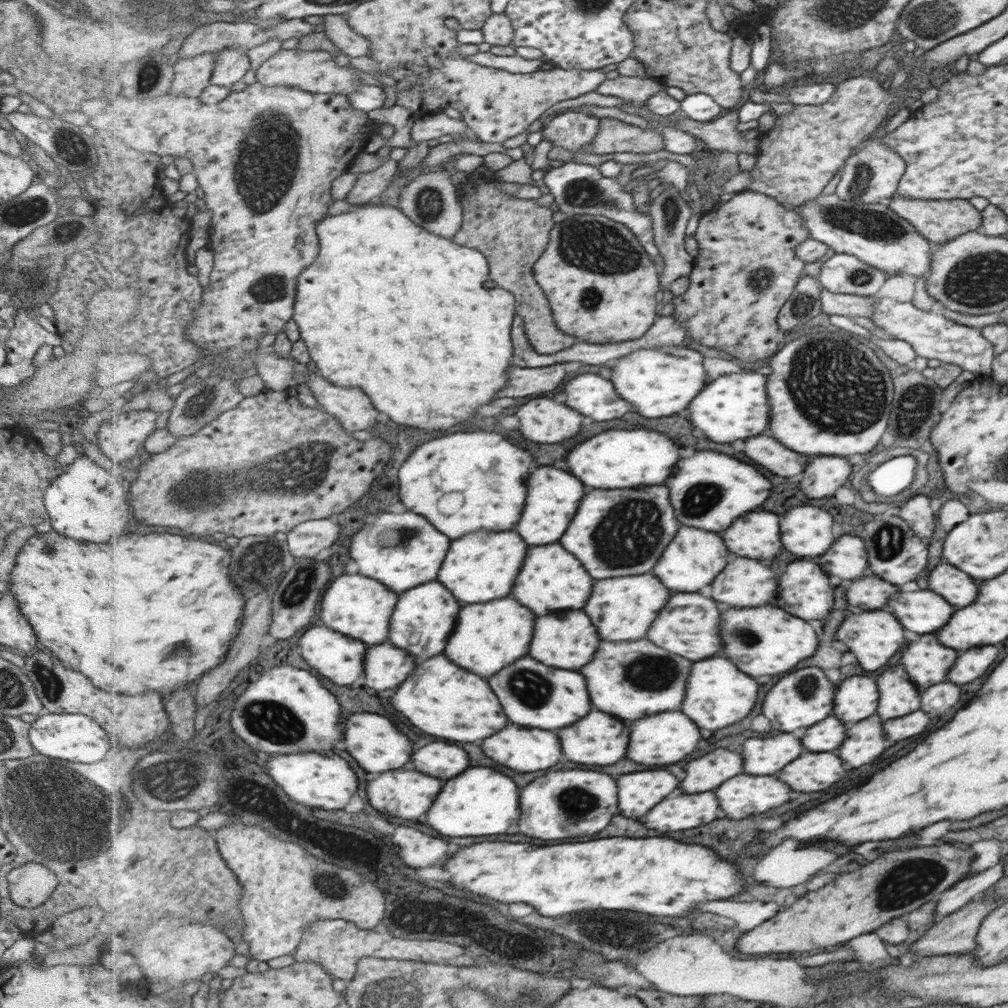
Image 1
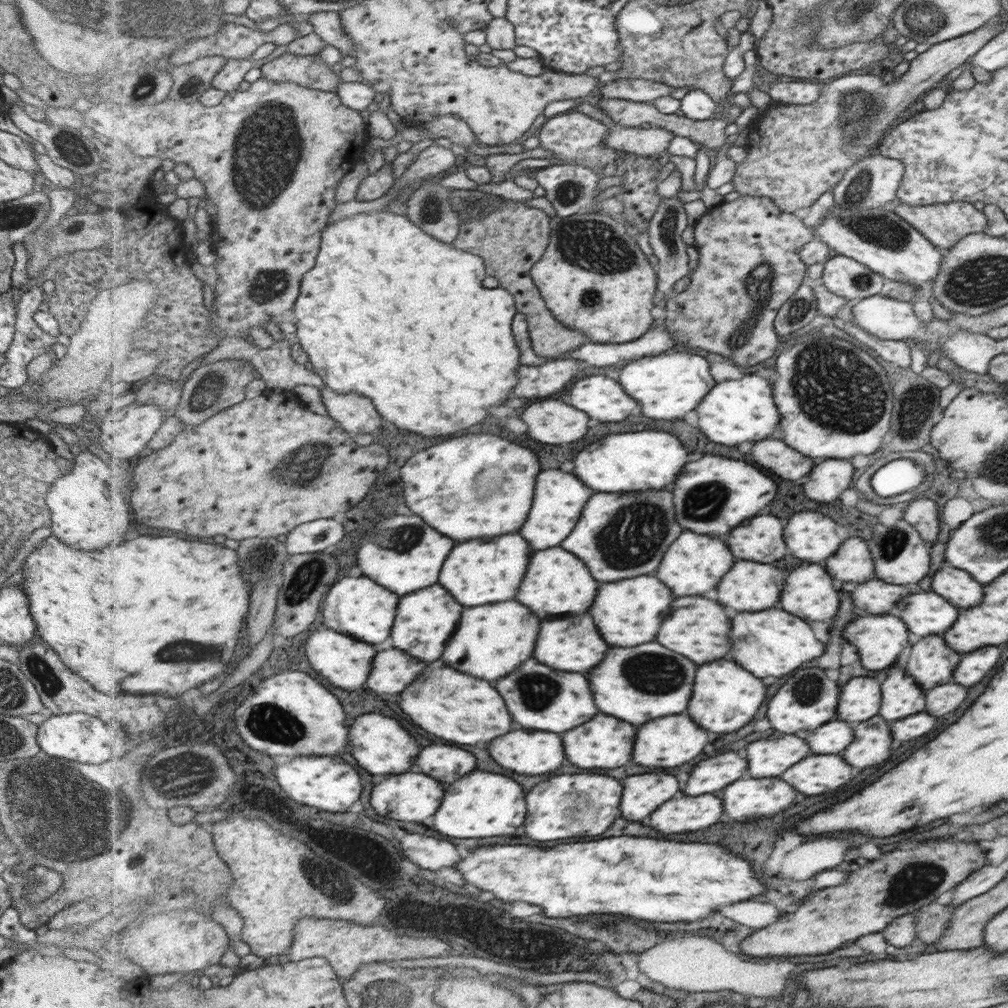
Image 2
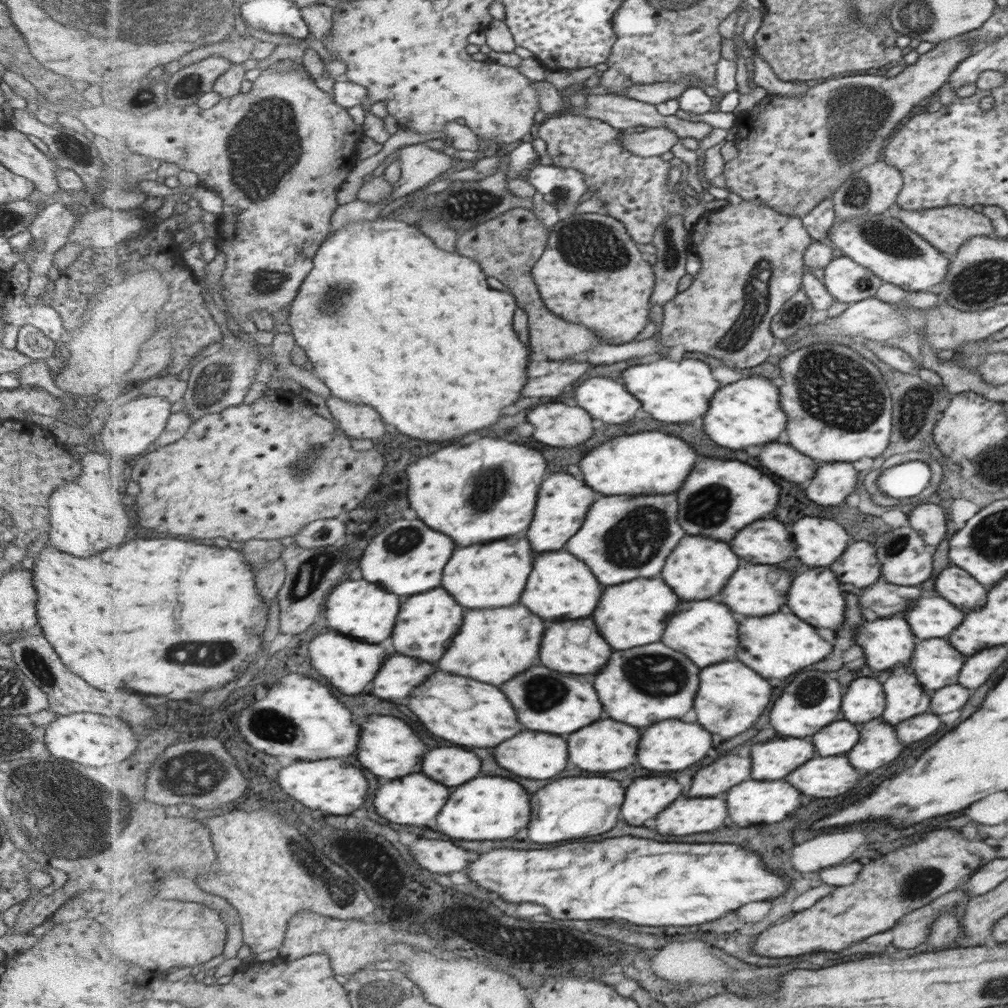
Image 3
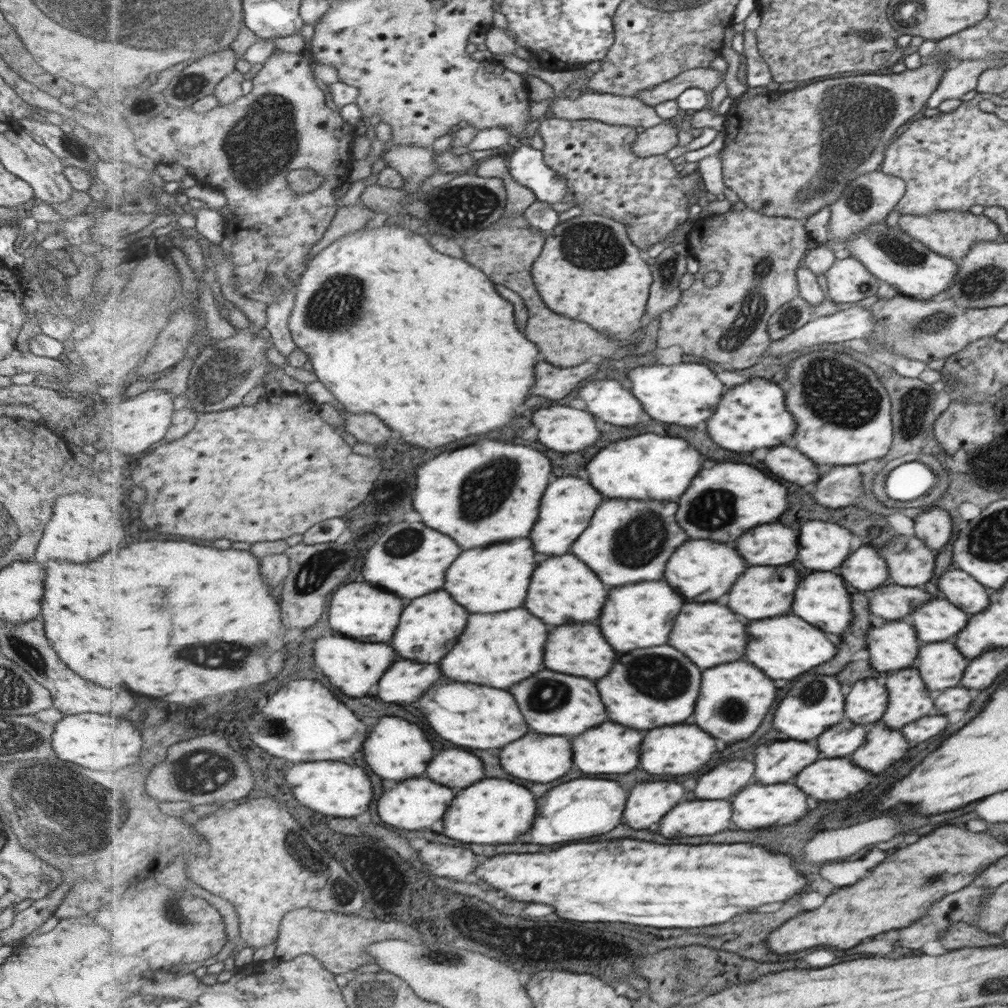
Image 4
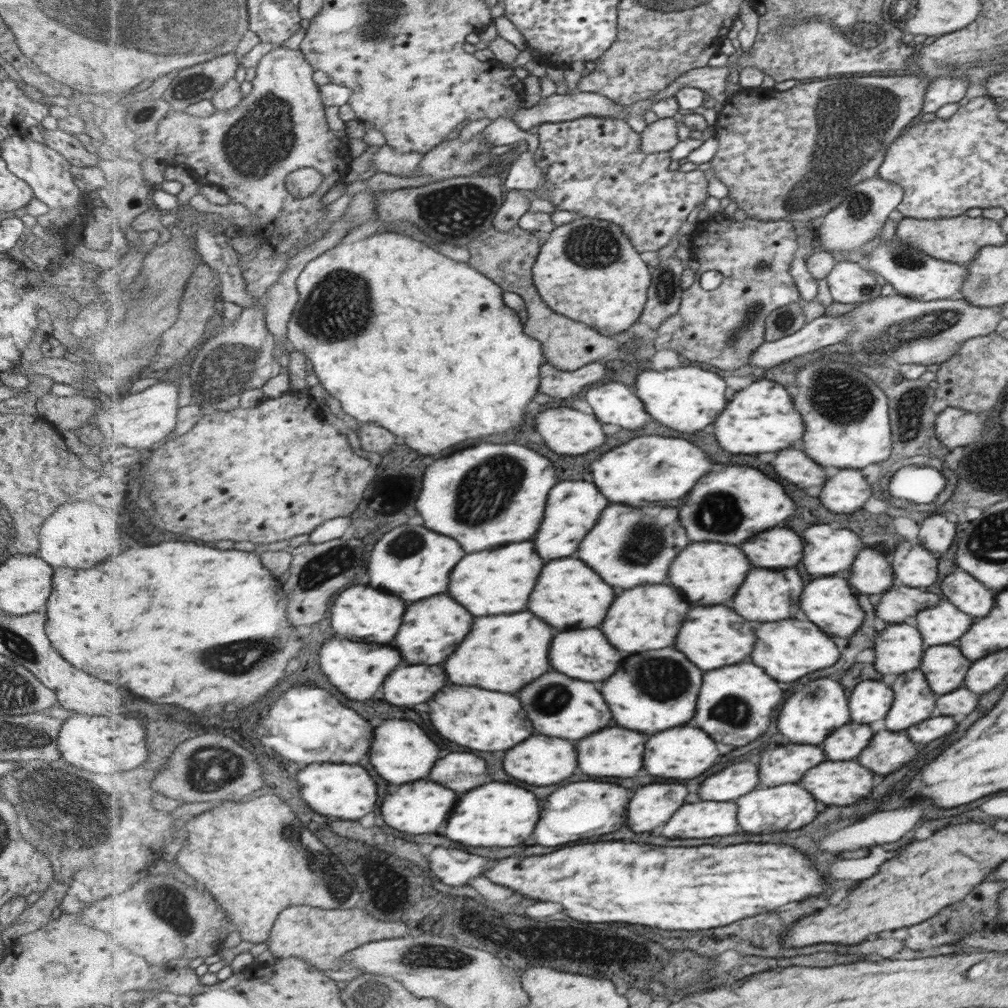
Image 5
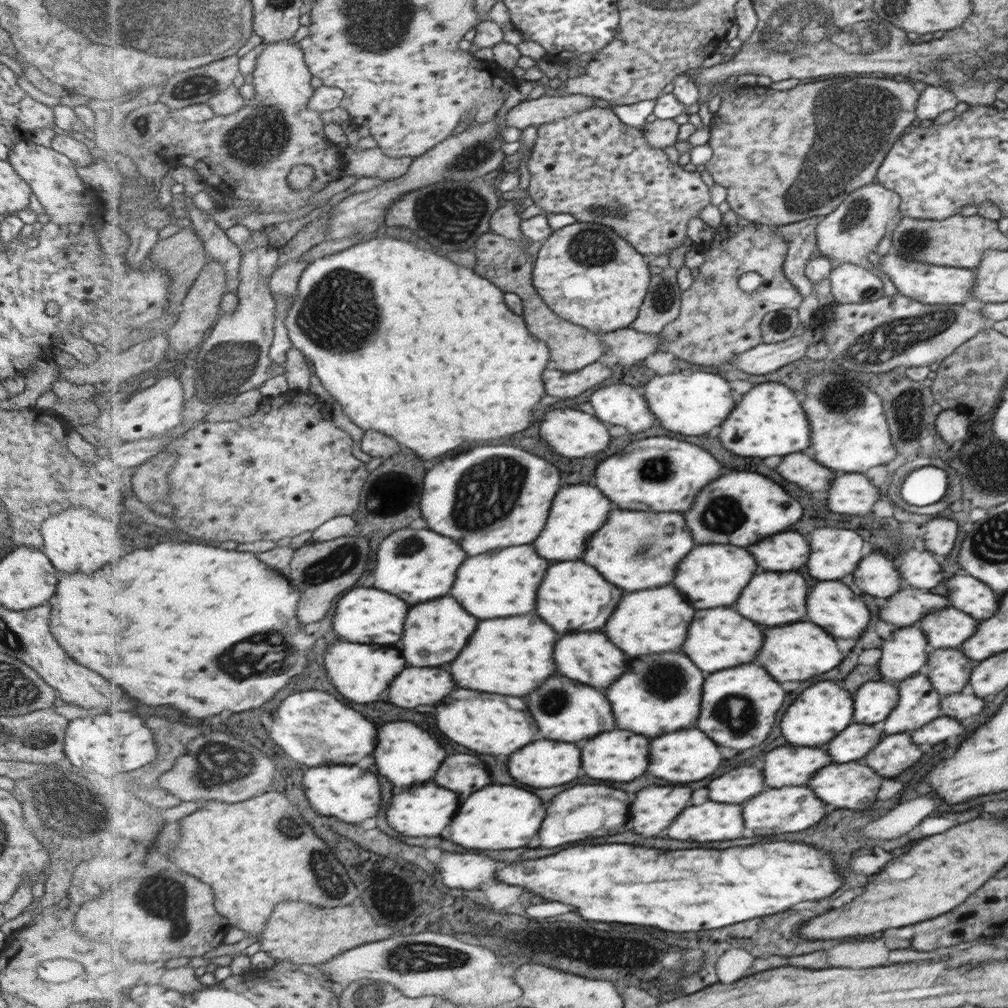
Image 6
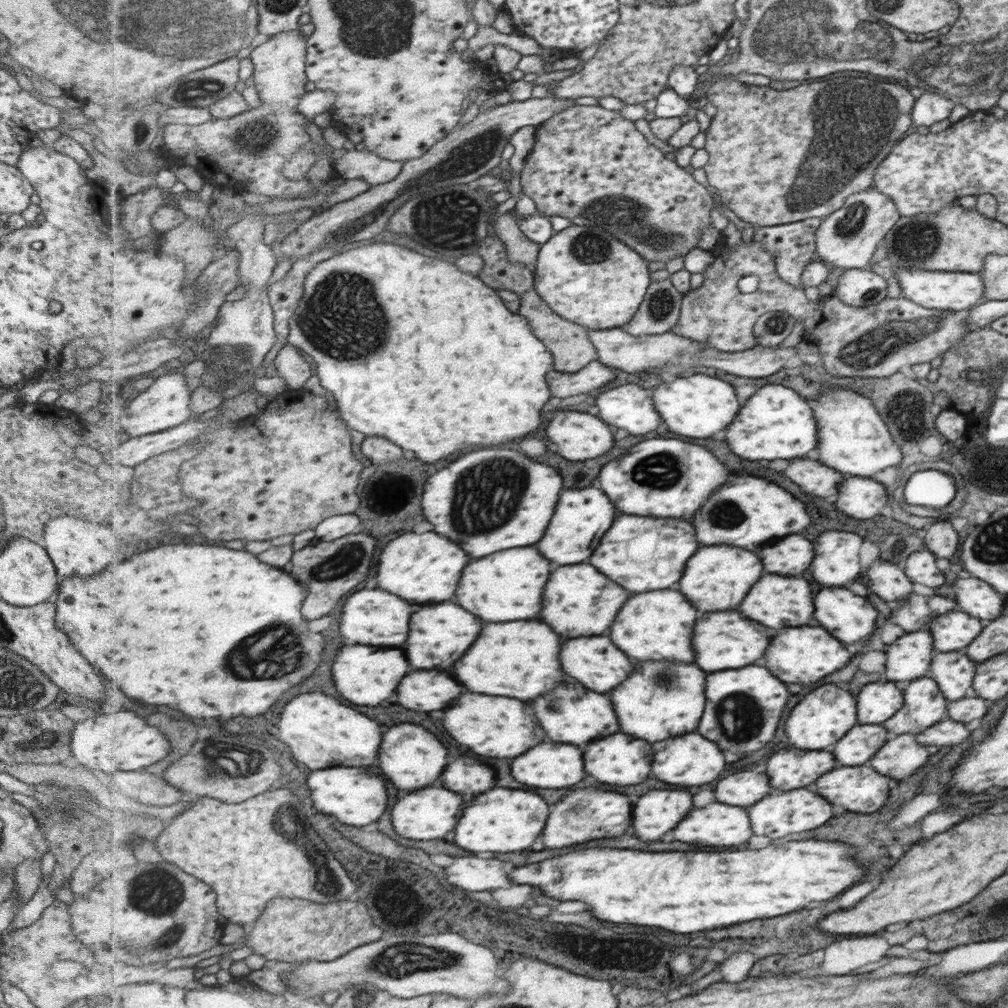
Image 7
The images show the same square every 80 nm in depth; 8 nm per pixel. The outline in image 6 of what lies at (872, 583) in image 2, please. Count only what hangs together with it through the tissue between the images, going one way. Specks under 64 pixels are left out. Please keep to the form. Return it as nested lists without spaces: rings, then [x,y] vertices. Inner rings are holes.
[[[905,588],[893,594],[893,598],[887,598],[887,604],[879,612],[879,620],[889,622],[897,628],[905,628],[905,626],[913,626],[925,614],[937,612],[943,606],[947,606],[947,602],[941,596],[923,594],[919,590]]]

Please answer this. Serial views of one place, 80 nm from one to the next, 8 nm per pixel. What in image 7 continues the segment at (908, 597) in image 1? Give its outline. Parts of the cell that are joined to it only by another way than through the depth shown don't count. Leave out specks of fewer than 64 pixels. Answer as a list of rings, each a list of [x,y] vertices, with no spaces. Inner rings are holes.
[[[947,612],[929,622],[929,634],[933,634],[933,646],[939,652],[951,652],[965,648],[979,636],[983,624],[965,612]]]

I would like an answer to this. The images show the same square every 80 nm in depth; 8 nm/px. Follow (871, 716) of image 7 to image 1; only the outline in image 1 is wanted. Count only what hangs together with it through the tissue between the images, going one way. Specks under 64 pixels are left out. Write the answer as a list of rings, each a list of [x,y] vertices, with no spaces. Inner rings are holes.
[[[851,676],[837,688],[837,706],[833,706],[833,716],[841,722],[859,722],[877,708],[877,688],[867,676]]]

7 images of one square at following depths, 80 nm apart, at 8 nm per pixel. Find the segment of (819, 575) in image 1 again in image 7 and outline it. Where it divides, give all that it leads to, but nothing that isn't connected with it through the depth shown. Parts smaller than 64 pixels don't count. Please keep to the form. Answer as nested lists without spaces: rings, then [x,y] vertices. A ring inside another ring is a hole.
[[[821,588],[813,602],[817,602],[817,622],[833,638],[853,644],[871,636],[877,610],[865,598],[845,588]]]

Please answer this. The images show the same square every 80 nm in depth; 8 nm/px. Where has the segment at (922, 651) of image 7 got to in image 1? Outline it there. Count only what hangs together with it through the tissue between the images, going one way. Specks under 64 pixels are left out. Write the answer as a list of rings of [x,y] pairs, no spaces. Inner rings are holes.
[[[873,610],[873,612],[863,612],[863,614],[849,614],[841,626],[837,628],[837,640],[843,642],[851,654],[855,654],[857,664],[863,670],[877,670],[883,664],[887,664],[887,660],[897,652],[897,648],[903,642],[903,632],[901,626],[895,622],[895,618],[887,612],[881,610]]]

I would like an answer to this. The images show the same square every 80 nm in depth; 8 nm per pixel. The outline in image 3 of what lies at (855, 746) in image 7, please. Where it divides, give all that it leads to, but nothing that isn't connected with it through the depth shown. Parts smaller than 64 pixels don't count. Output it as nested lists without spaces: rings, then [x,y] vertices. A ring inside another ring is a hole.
[[[845,720],[833,722],[833,726],[825,726],[825,730],[813,734],[811,742],[817,746],[819,756],[835,756],[835,754],[845,754],[857,744],[859,732],[853,724]]]

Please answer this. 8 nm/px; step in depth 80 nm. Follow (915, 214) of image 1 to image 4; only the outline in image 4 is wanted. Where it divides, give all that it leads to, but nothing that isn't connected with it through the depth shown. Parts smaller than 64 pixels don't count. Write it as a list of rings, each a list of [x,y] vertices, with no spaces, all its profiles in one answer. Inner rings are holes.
[[[943,210],[925,216],[903,214],[899,216],[897,225],[899,230],[903,230],[913,240],[927,246],[933,253],[953,260],[963,259],[974,242],[997,240],[1000,231],[997,230],[997,225],[992,219],[982,214],[973,215],[969,211],[961,212],[960,210]]]

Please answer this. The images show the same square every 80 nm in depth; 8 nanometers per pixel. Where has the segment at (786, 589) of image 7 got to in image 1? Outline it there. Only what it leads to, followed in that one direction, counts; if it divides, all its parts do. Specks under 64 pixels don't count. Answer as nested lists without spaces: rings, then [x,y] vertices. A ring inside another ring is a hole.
[[[731,554],[725,574],[713,582],[713,598],[729,606],[753,608],[765,606],[773,600],[777,590],[777,574],[771,566],[759,560],[739,558]]]

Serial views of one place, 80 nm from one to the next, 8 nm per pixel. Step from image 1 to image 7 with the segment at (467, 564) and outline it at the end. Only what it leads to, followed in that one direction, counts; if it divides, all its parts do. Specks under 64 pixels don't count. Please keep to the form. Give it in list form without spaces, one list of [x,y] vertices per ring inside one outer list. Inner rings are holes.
[[[533,546],[505,550],[501,554],[491,554],[489,558],[471,562],[465,568],[457,596],[461,606],[487,622],[531,620],[543,610],[543,592],[551,572],[551,562]]]

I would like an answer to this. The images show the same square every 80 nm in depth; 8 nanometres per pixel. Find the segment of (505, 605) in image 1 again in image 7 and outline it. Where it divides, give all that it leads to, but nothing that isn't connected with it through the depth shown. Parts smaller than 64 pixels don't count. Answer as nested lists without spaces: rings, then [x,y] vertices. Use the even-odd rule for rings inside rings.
[[[519,620],[519,622],[491,622],[481,632],[481,638],[473,644],[469,654],[457,662],[457,678],[479,694],[509,696],[521,700],[535,700],[549,690],[555,690],[565,680],[561,672],[561,638],[543,622]]]

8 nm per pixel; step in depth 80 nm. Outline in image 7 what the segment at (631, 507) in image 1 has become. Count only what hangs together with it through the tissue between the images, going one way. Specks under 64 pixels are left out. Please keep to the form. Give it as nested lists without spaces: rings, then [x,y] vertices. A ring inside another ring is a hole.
[[[621,514],[609,534],[605,534],[605,542],[601,542],[597,554],[593,554],[591,564],[631,592],[665,590],[681,580],[685,566],[697,548],[695,526],[685,520]]]

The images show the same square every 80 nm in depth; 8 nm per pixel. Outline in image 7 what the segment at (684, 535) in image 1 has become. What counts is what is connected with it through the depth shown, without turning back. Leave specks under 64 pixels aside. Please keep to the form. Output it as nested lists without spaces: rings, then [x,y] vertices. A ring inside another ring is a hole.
[[[703,546],[685,568],[685,578],[681,578],[679,590],[703,612],[717,610],[737,610],[747,598],[751,588],[763,576],[763,562],[755,552],[737,546]]]

